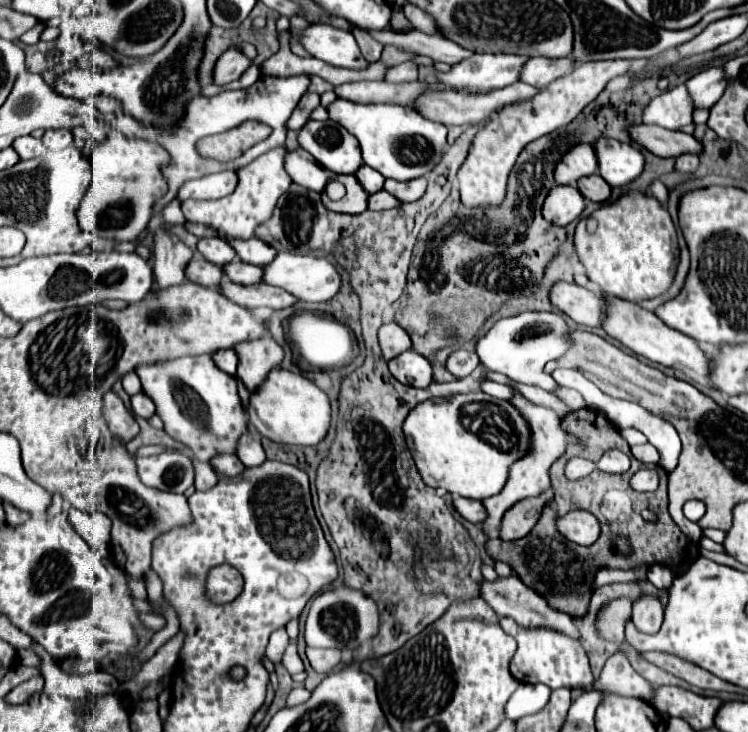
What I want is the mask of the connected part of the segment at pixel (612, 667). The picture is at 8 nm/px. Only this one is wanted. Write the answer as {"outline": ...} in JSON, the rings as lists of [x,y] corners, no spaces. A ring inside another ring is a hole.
{"outline":[[[616,652],[608,658],[602,674],[592,682],[594,690],[602,690],[604,694],[618,694],[618,696],[632,696],[644,702],[652,702],[654,686],[646,682],[628,662],[622,652]]]}

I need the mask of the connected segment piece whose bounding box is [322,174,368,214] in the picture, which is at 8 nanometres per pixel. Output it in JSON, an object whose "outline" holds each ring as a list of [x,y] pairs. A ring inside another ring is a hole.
{"outline":[[[342,174],[342,176],[336,176],[336,180],[346,186],[346,196],[342,200],[338,200],[338,202],[332,202],[322,192],[322,204],[328,210],[334,210],[334,212],[348,212],[348,214],[360,214],[360,212],[364,212],[366,204],[368,204],[368,194],[364,192],[364,188],[356,180],[356,176],[344,176]]]}

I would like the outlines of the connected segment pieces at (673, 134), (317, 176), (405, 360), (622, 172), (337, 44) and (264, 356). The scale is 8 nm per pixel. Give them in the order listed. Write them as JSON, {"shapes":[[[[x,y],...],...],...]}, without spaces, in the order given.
{"shapes":[[[[638,124],[638,126],[630,126],[628,130],[630,140],[636,142],[638,146],[646,148],[648,152],[668,158],[668,156],[680,156],[684,152],[692,152],[692,154],[700,154],[702,146],[700,142],[684,132],[678,130],[666,130],[666,128],[658,128],[658,126],[646,126],[646,124]]],[[[298,148],[298,150],[292,150],[292,152],[286,152],[286,172],[290,174],[290,178],[300,184],[300,186],[306,186],[314,192],[322,192],[324,186],[328,184],[332,172],[322,168],[318,162],[314,162],[314,158]]],[[[406,350],[404,354],[398,354],[398,358],[388,360],[388,368],[390,374],[406,386],[426,388],[432,382],[430,362],[414,350]]],[[[598,138],[598,142],[594,142],[594,152],[598,154],[598,174],[610,186],[630,184],[644,170],[644,156],[632,144]]],[[[310,24],[300,34],[300,40],[314,58],[320,58],[330,66],[352,70],[360,70],[366,66],[366,60],[360,54],[360,48],[350,30],[338,30],[324,24]]],[[[264,334],[254,342],[240,342],[234,350],[238,354],[238,378],[250,392],[254,392],[264,382],[266,374],[280,366],[284,358],[282,348],[270,334]]]]}

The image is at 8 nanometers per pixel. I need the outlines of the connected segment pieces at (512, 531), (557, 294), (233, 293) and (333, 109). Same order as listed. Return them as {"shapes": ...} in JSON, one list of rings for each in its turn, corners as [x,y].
{"shapes":[[[[544,490],[542,494],[538,494],[534,498],[524,498],[524,500],[516,502],[510,510],[506,510],[506,514],[502,518],[500,538],[502,540],[524,538],[538,522],[540,512],[550,498],[552,498],[552,490]]],[[[556,282],[550,290],[550,302],[580,326],[600,326],[604,318],[602,294],[590,292],[578,284]]],[[[222,278],[222,286],[218,288],[226,298],[232,302],[238,302],[238,306],[246,306],[248,310],[258,308],[258,306],[268,306],[272,310],[282,310],[288,308],[290,304],[298,302],[292,294],[284,292],[282,288],[268,286],[268,284],[258,284],[258,286],[238,286],[230,282],[228,278]]],[[[336,98],[328,108],[330,120],[342,124],[360,142],[364,164],[378,170],[384,178],[412,180],[426,176],[442,158],[442,146],[446,144],[446,126],[422,118],[410,106],[398,104],[356,104]]]]}

